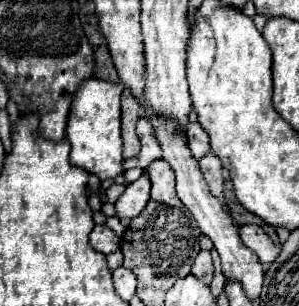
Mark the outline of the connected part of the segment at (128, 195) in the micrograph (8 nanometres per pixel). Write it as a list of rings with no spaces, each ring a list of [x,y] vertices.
[[[145,173],[135,183],[127,185],[125,193],[115,203],[117,217],[121,217],[121,219],[123,217],[127,217],[127,219],[137,217],[143,211],[143,207],[147,205],[147,201],[149,201],[149,189],[151,189],[149,175],[145,175]]]

